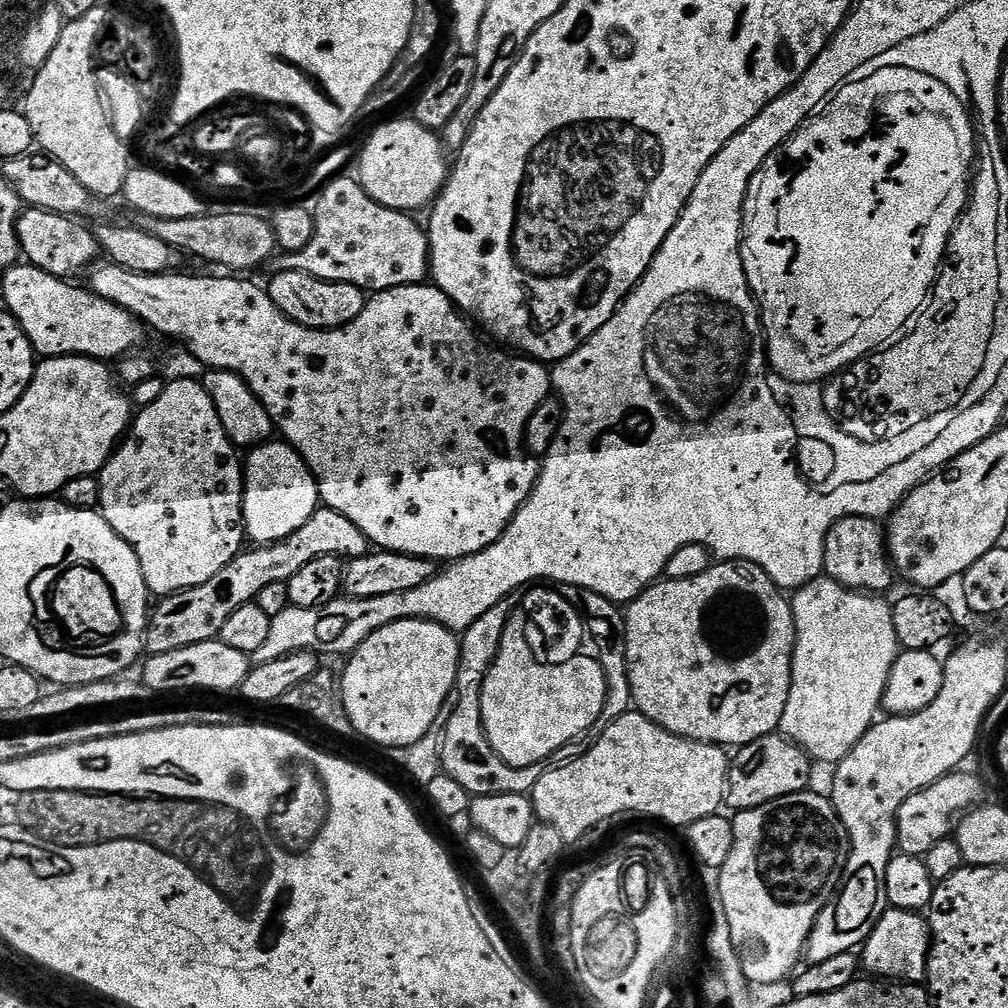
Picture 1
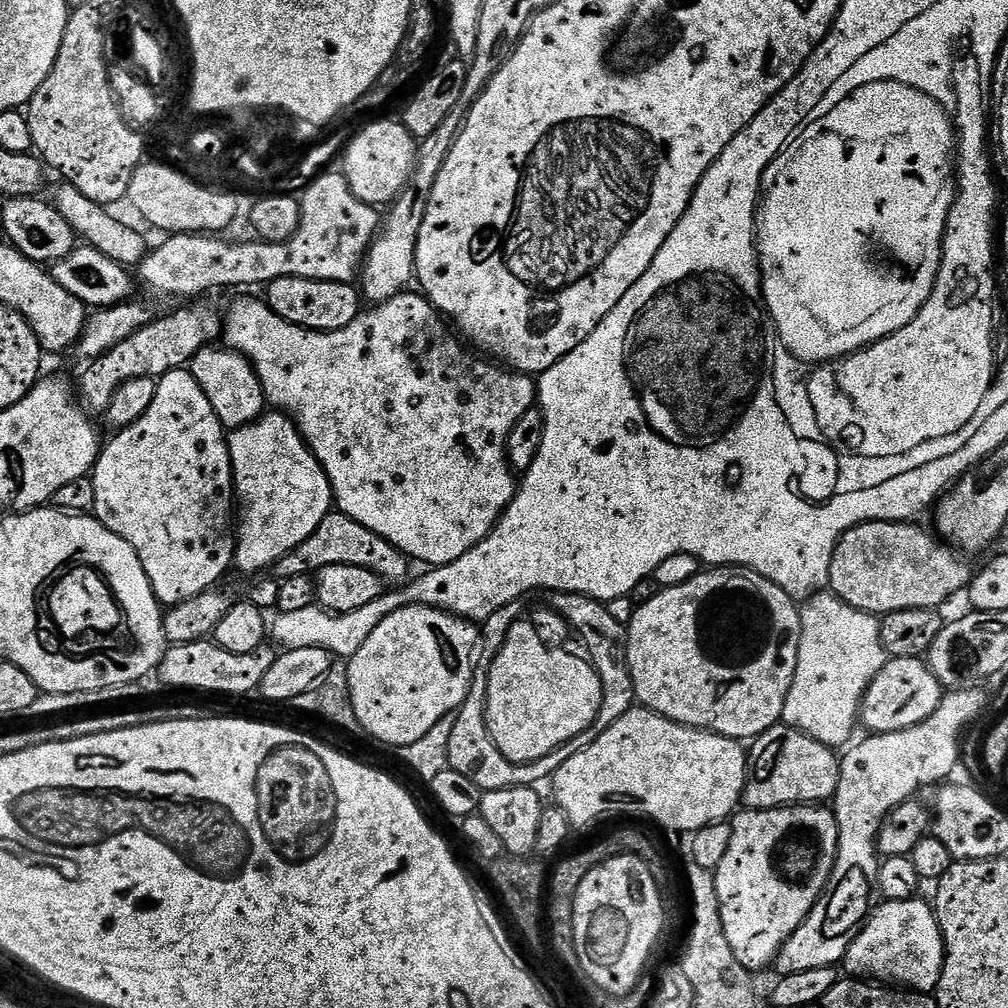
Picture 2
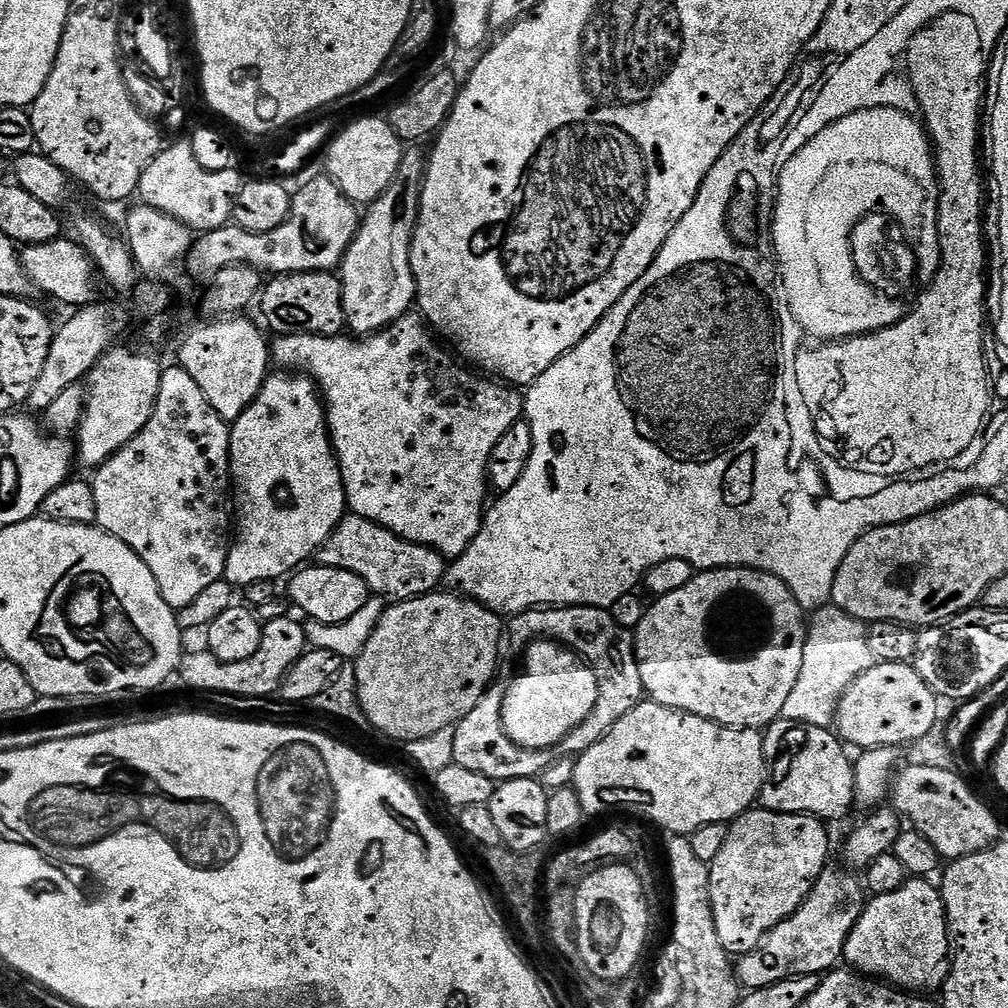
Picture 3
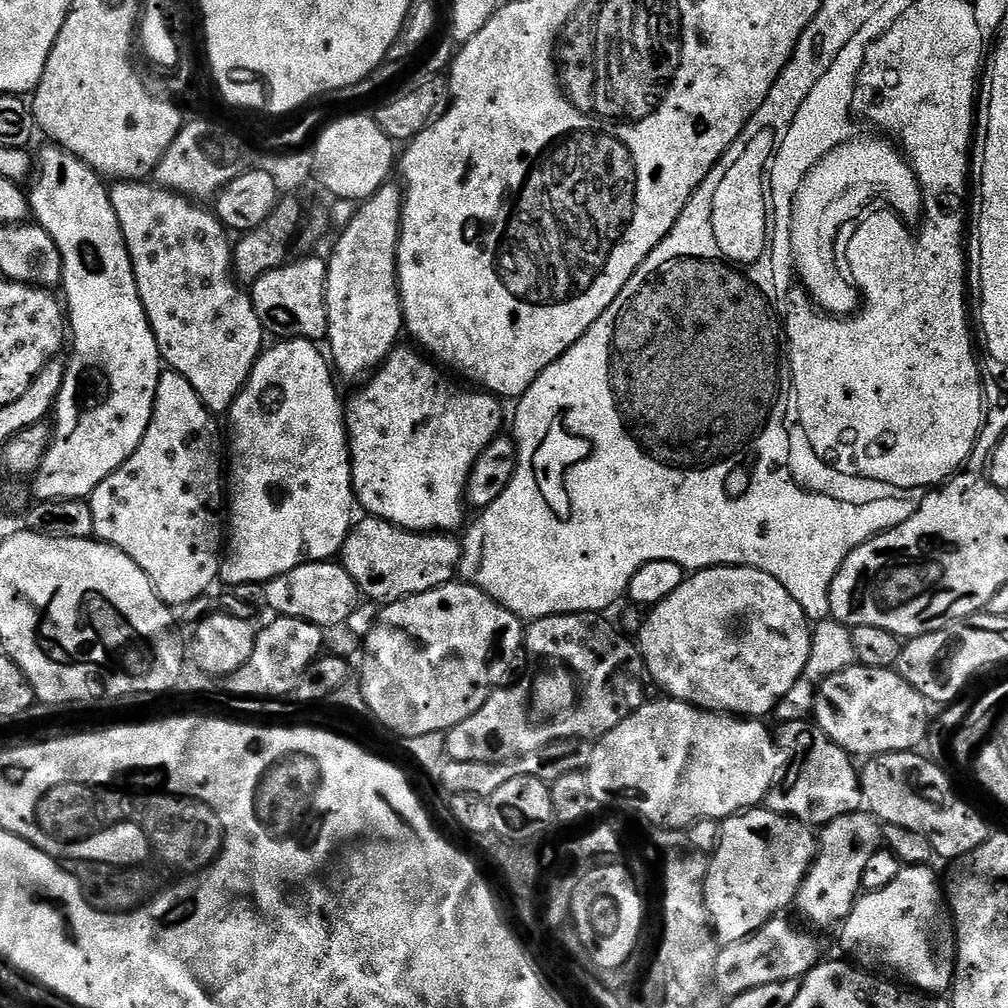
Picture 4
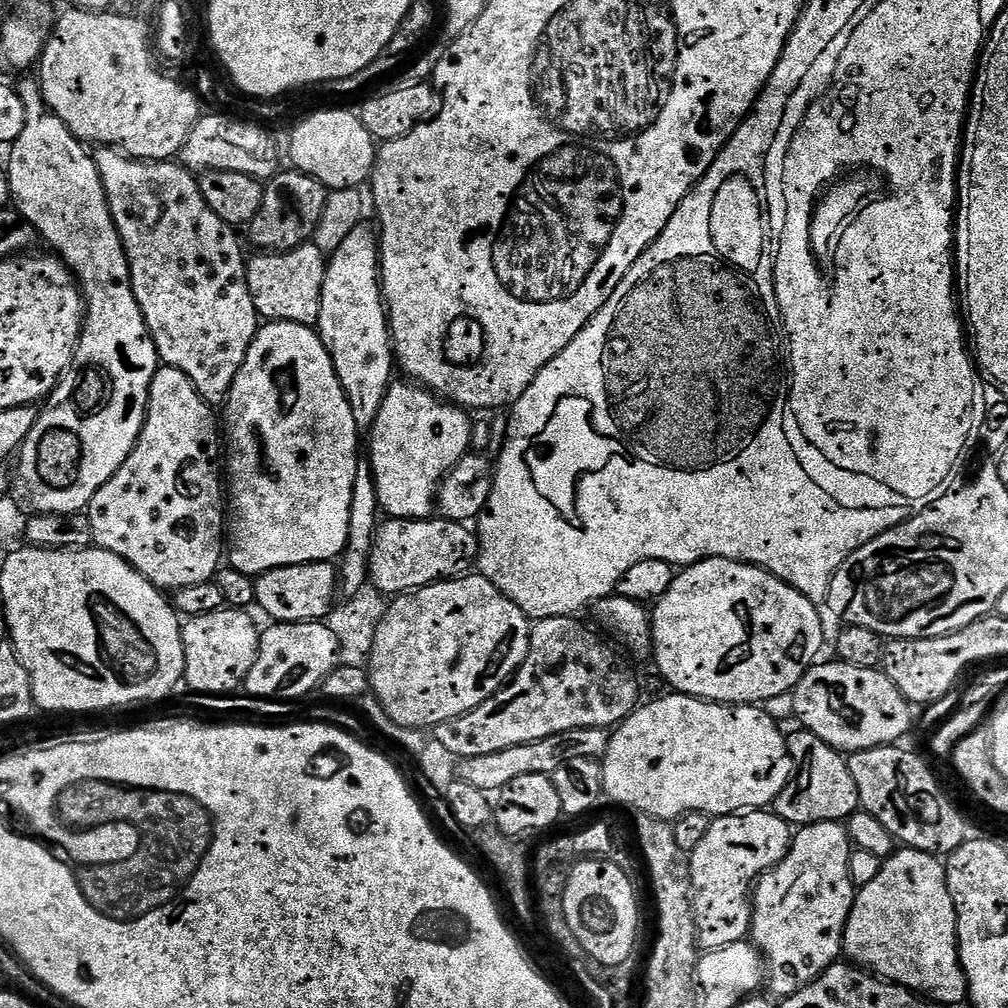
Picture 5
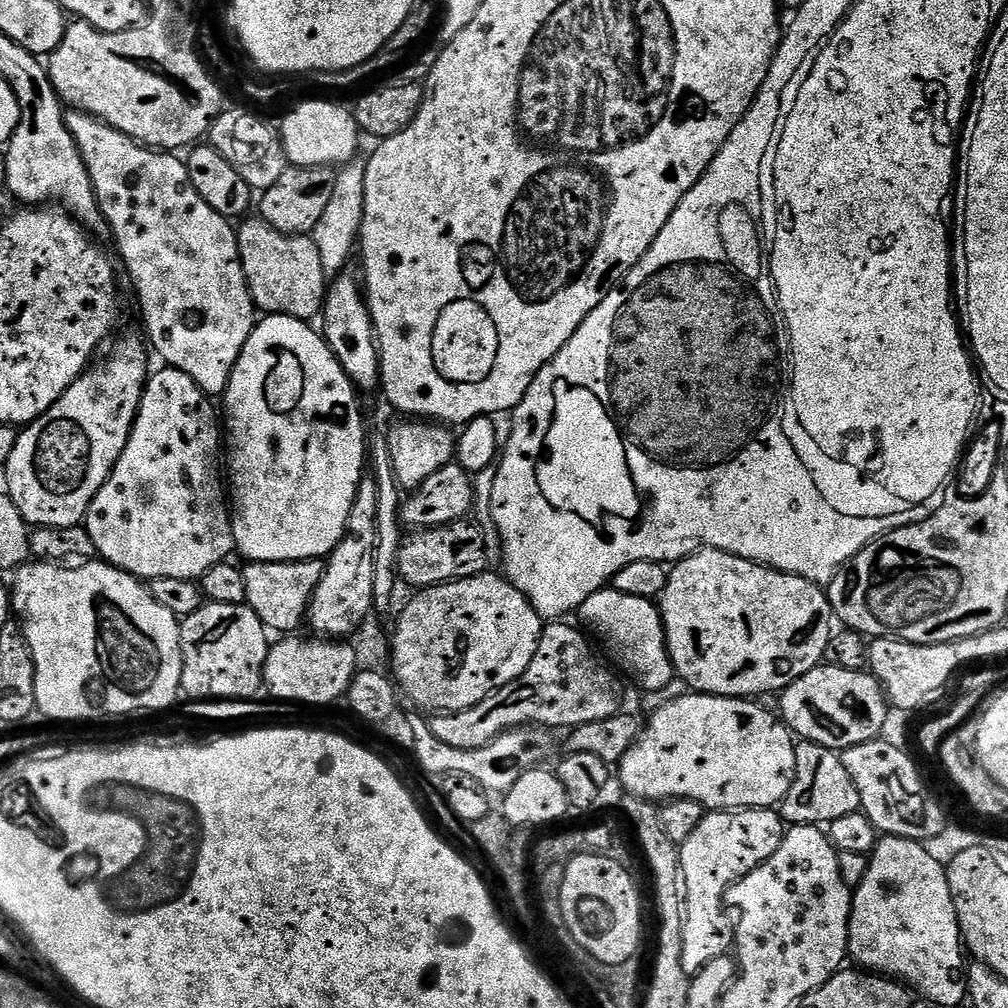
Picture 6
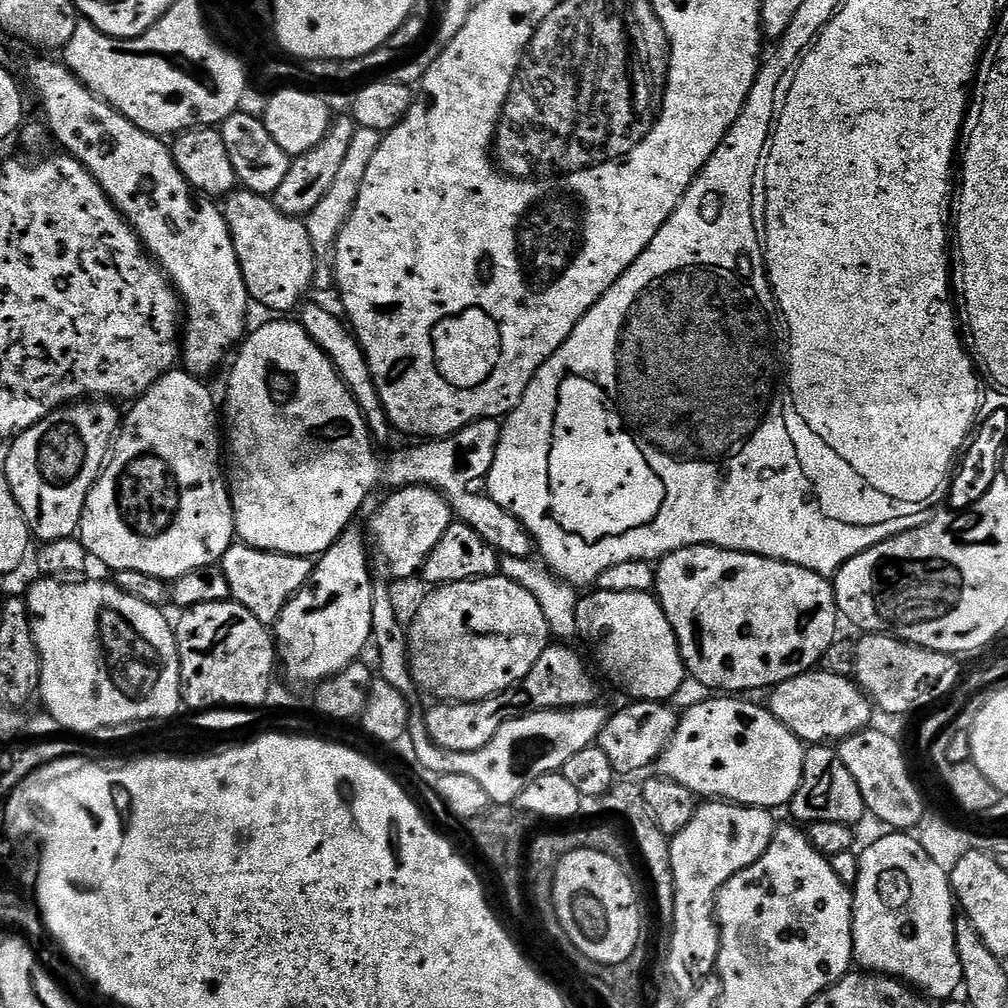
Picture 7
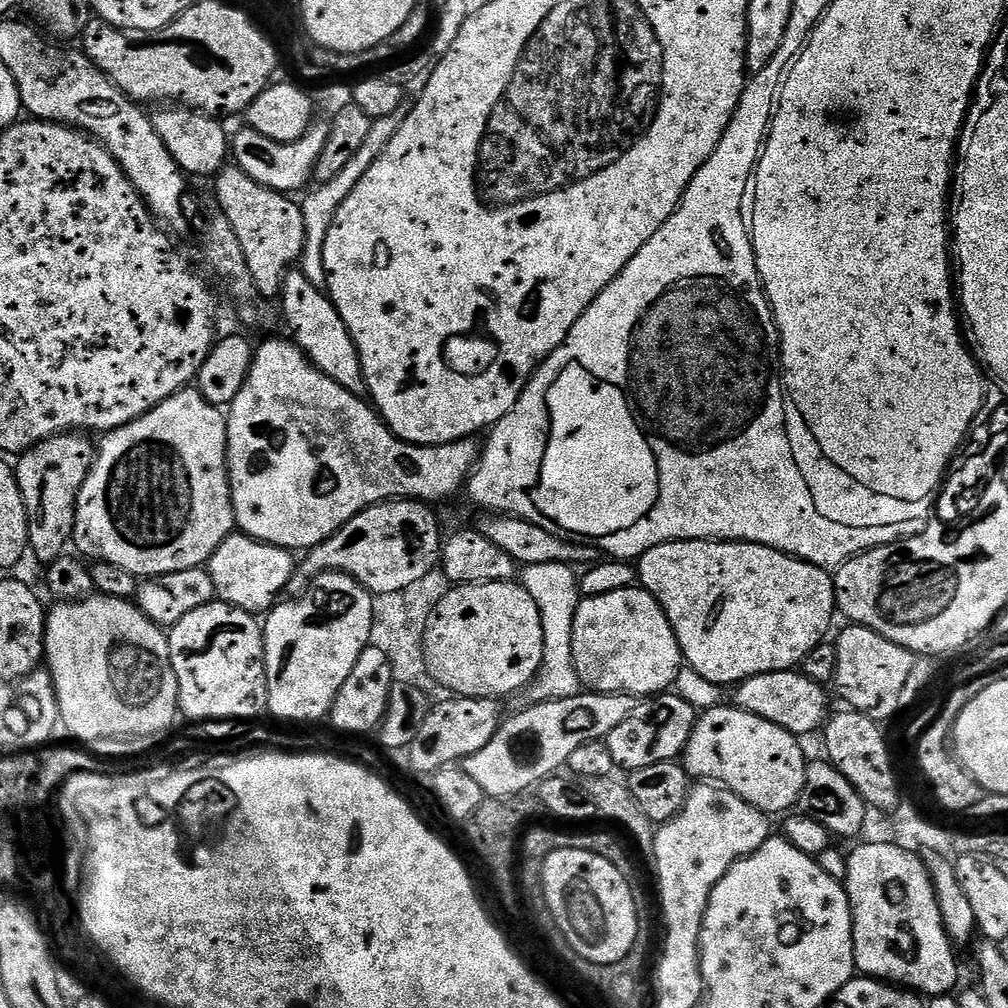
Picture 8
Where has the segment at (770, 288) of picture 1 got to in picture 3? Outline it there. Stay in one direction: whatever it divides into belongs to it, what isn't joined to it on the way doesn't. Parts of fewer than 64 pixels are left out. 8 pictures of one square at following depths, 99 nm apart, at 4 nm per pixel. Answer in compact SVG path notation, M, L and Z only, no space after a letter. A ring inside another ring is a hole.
M860 112L860 116L851 116L849 120L829 128L792 160L792 164L788 164L778 191L780 206L774 215L775 237L771 249L780 254L792 307L796 316L805 320L804 324L811 322L813 328L825 329L831 338L844 336L844 332L880 328L880 324L888 324L888 320L896 320L896 316L900 316L900 308L896 308L896 304L888 304L888 300L880 300L876 292L868 292L864 284L856 284L856 276L852 276L852 268L848 268L847 238L852 220L856 220L861 211L875 205L884 204L904 224L910 240L907 246L917 263L921 282L931 283L936 276L940 268L940 235L937 228L940 182L934 149L925 132L923 123L912 112Z

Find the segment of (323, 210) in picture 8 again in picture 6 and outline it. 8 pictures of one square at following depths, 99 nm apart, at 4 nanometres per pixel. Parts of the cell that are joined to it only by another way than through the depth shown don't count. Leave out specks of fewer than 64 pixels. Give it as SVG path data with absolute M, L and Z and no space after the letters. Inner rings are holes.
M363 159L349 160L336 172L334 194L322 218L318 218L318 226L310 234L318 246L318 255L322 258L322 270L325 277L335 278L345 271L348 259L353 259L358 248L362 218L366 206L366 163Z

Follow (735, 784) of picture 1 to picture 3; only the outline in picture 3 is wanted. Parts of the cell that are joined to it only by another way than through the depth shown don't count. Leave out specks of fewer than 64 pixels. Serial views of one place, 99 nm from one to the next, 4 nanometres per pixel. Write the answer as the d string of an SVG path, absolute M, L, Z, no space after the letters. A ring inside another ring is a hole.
M777 722L771 725L766 732L766 756L770 767L760 788L759 807L770 812L793 812L799 816L814 816L825 822L846 815L848 807L853 807L856 798L854 760L851 755L848 757L847 751L849 752L849 749L832 728L791 722Z

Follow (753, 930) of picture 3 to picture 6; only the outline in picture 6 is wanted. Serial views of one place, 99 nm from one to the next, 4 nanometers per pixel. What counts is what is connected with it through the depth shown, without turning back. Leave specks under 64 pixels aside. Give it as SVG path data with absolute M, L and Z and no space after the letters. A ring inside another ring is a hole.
M741 808L739 810L712 810L698 822L698 830L686 838L680 849L680 874L682 877L682 900L686 905L686 911L682 916L680 933L682 934L682 970L689 974L699 972L706 962L725 955L733 947L734 932L730 927L730 920L724 917L726 913L726 897L728 886L737 884L750 870L754 870L782 842L786 831L785 821L781 813L766 808Z

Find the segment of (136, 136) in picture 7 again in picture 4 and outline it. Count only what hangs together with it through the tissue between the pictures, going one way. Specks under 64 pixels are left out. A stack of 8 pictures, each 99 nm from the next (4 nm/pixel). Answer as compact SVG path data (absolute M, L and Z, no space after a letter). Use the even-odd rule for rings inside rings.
M144 178L122 180L113 183L110 191L112 193L114 214L118 214L118 226L122 226L122 234L126 238L126 246L134 266L134 278L138 282L138 294L142 298L142 306L146 310L148 321L154 330L154 338L158 342L160 359L171 371L182 374L182 378L186 378L186 382L190 382L190 386L194 386L198 398L202 398L202 402L208 407L209 412L213 414L227 413L233 402L238 398L238 394L244 388L245 382L250 378L252 368L256 365L256 359L259 358L262 349L265 347L266 341L264 339L266 339L266 333L264 327L254 310L251 295L245 291L241 281L234 275L232 267L234 244L231 239L228 241L230 232L229 229L225 228L224 223L220 221L220 217L216 215L215 211L208 209L207 212L204 206L201 206L195 199L189 198L179 190L173 190L171 187L159 182L148 183L152 182Z

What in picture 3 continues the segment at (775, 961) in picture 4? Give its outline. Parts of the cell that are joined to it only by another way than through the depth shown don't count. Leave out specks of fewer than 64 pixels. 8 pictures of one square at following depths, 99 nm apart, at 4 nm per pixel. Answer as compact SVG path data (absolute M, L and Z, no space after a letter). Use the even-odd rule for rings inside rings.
M824 871L816 880L816 885L810 890L810 894L802 902L802 906L792 916L787 916L774 930L770 930L762 938L760 945L747 952L745 956L735 961L736 978L745 989L761 988L770 986L774 982L782 982L791 976L811 976L824 974L837 967L844 955L844 947L858 922L858 918L864 912L866 903L866 888L852 876L844 872Z

